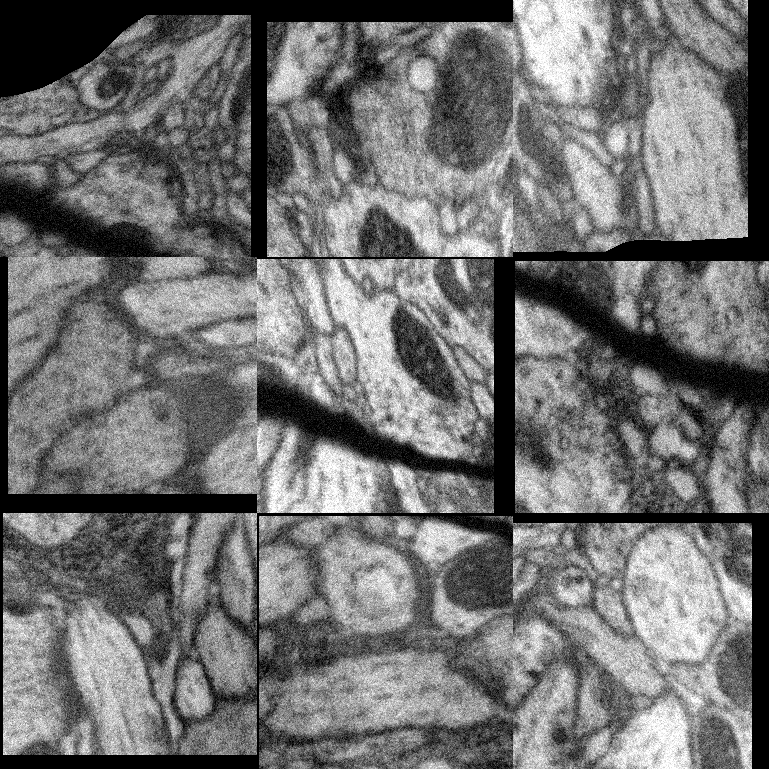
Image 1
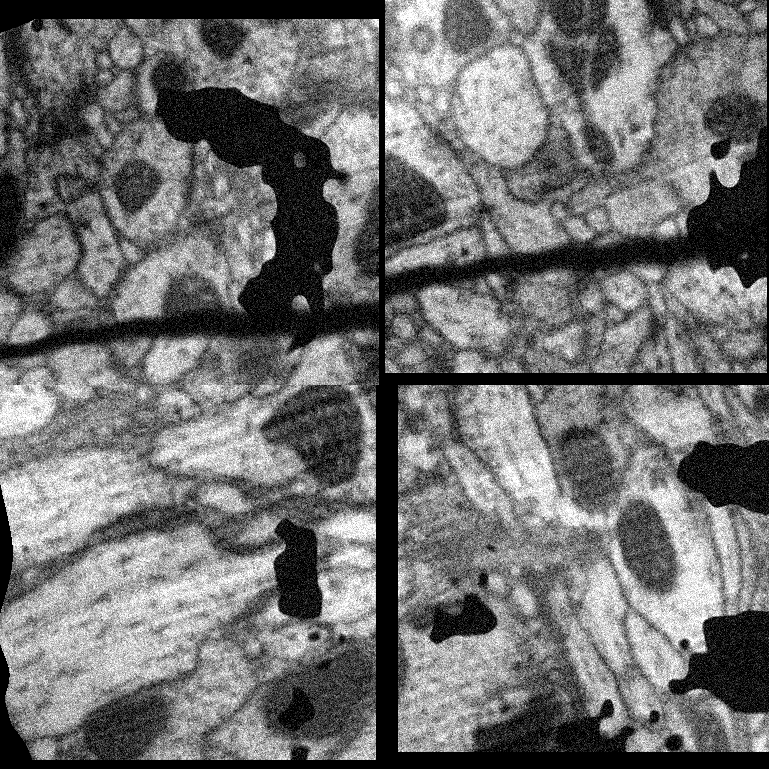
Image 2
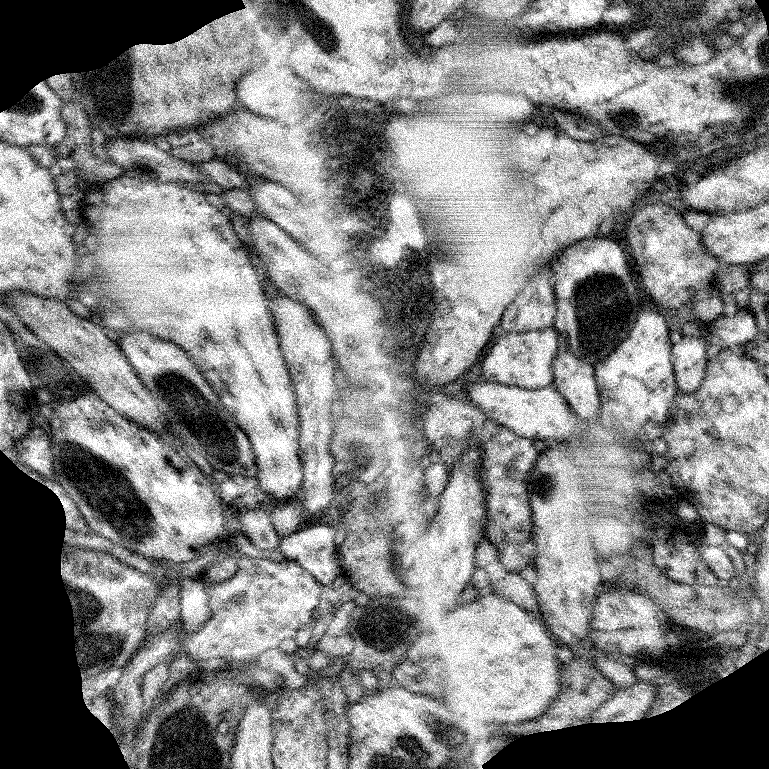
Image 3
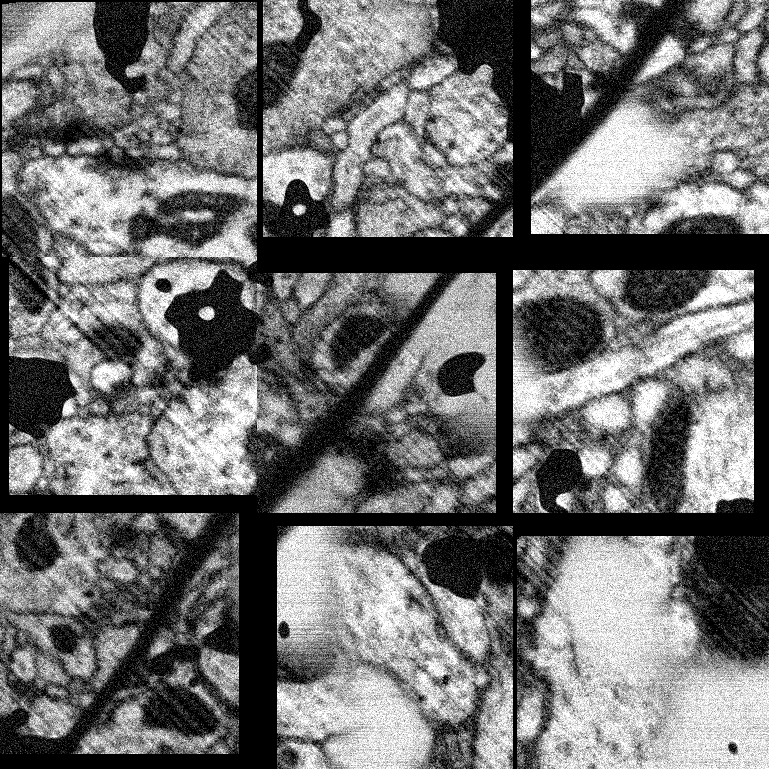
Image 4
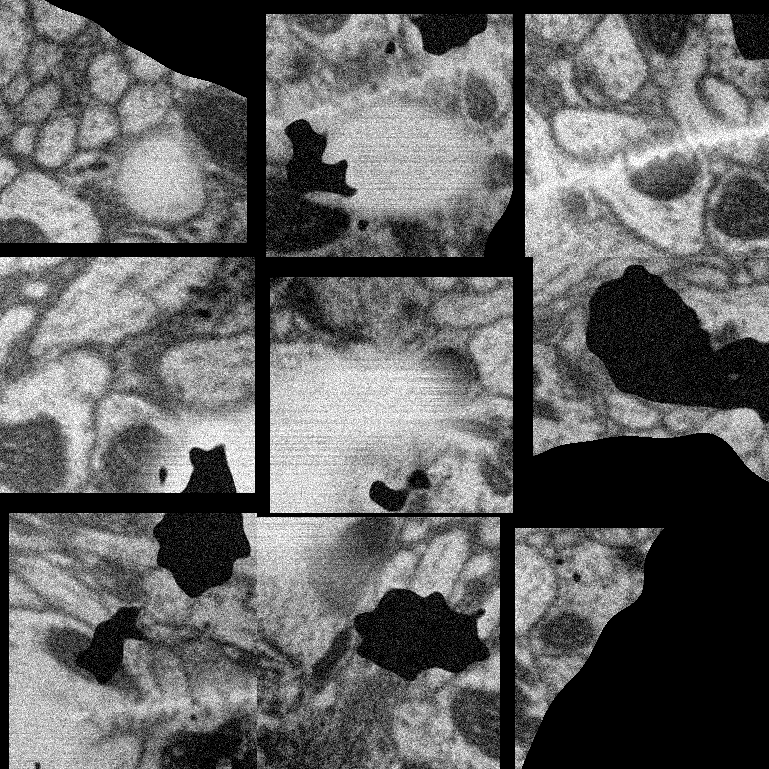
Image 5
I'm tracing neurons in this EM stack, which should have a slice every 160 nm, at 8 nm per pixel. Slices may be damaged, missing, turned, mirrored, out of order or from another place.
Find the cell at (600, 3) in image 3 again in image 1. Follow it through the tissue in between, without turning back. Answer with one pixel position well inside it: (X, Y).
(164, 306)

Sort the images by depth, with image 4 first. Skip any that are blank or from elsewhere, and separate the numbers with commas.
4, 2, 5, 1, 3

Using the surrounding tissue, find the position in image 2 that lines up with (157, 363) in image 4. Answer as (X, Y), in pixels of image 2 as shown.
(446, 86)

